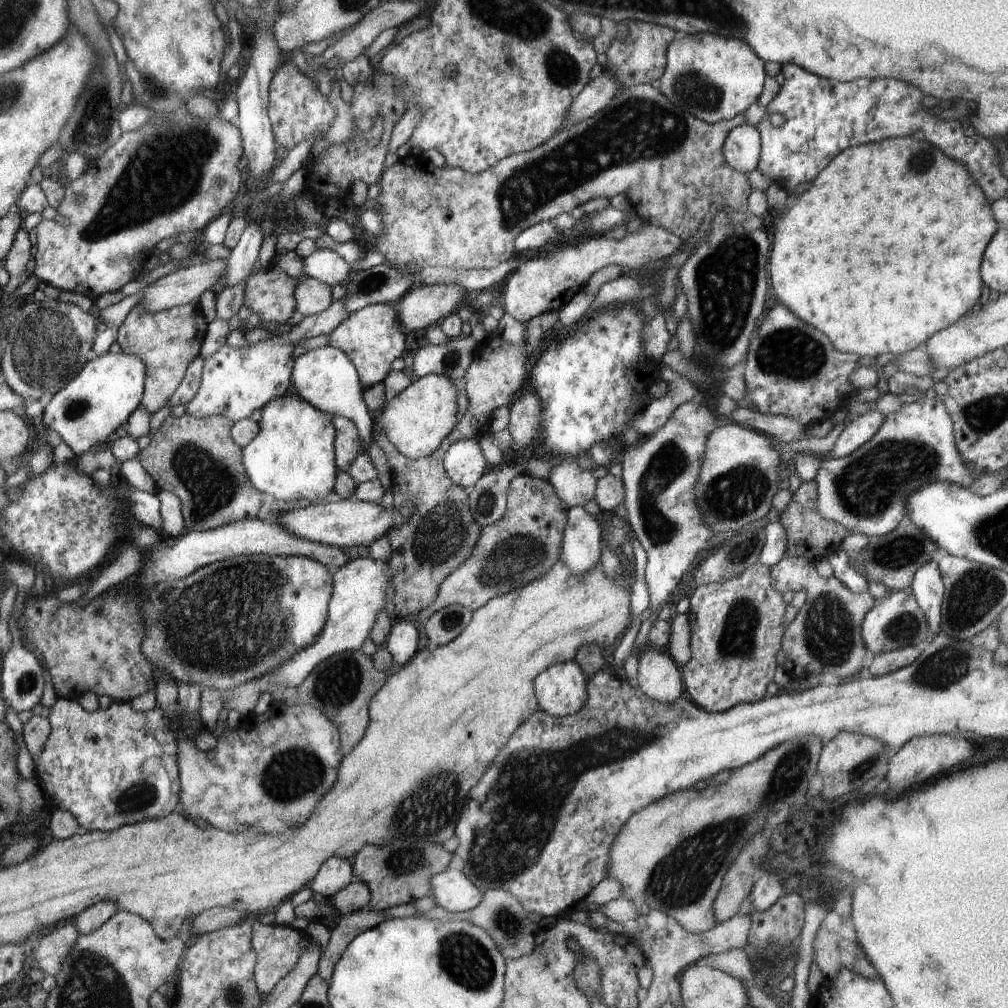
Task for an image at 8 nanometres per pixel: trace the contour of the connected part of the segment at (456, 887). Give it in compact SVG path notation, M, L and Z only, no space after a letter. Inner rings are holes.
M446 869L430 878L430 888L437 906L448 912L466 912L482 902L483 890L476 888L462 871Z

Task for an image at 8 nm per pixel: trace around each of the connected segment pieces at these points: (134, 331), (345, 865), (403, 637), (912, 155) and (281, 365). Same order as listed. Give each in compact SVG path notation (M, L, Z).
M138 302L119 326L117 342L121 350L126 354L138 356L140 362L144 362L146 366L141 405L151 417L170 400L174 390L180 386L187 366L199 356L207 325L197 302L160 310L154 314L142 310Z
M332 857L320 867L318 874L308 884L308 887L325 896L327 900L331 900L337 892L348 886L354 877L348 860Z
M395 621L384 646L394 660L394 665L405 665L418 652L419 627L413 621Z
M912 138L884 140L840 152L812 181L810 190L795 197L788 209L776 218L773 225L774 234L772 234L768 272L778 300L804 324L814 326L827 336L838 352L850 352L866 358L876 358L882 354L907 353L924 345L924 342L936 332L956 324L960 318L966 316L982 296L980 260L984 248L1000 229L992 212L992 203L984 198L980 186L976 186L976 180L966 170L962 170L958 162L952 162L948 156L940 154L940 150L936 150L932 144L924 140L916 142Z
M336 298L324 312L304 317L301 323L294 327L272 332L272 336L266 340L248 343L242 347L232 347L225 343L218 352L203 360L200 388L192 402L185 405L186 415L194 416L198 420L221 416L234 422L250 418L254 410L262 410L270 400L280 398L293 390L292 350L302 340L330 334L348 316L348 310L344 310L344 300Z

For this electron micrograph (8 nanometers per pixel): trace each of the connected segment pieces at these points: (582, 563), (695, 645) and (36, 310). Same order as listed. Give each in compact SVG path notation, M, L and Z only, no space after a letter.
M582 506L569 507L562 541L562 559L572 574L584 576L600 562L601 525Z
M760 562L752 564L748 570L744 570L740 576L724 580L720 584L706 584L698 586L690 599L690 607L687 612L688 626L690 626L690 660L688 664L684 664L681 669L682 682L686 686L686 692L690 694L690 700L700 708L708 711L709 713L723 713L727 710L733 709L739 704L752 704L760 702L766 698L766 686L774 680L774 672L778 664L776 654L781 650L781 640L783 637L784 628L784 612L786 611L787 604L782 600L782 592L772 588L771 569L762 566Z
M50 299L22 305L2 342L1 380L5 381L16 394L20 394L26 402L40 400L44 394L54 396L64 386L68 386L68 382L72 382L89 361L98 332L100 331L97 329L94 315L80 309L76 304Z

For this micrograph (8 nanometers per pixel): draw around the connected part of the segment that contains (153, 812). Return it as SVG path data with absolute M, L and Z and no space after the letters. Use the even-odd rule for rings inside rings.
M57 699L51 706L49 716L52 732L44 744L42 756L35 764L34 778L57 810L72 814L85 832L116 830L126 824L145 821L148 816L164 818L178 804L180 790L176 732L182 730L194 741L199 731L205 729L200 712L196 720L188 720L184 718L178 704L176 710L176 718L168 722L168 718L157 705L148 711L136 711L131 702L112 701L107 709L100 708L88 713L77 699Z

